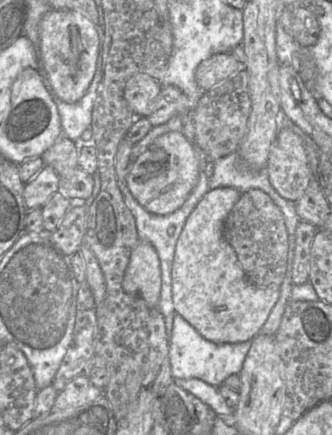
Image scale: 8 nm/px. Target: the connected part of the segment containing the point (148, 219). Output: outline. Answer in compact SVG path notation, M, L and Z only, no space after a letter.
M193 143L193 147L199 162L199 176L198 176L197 184L194 187L194 189L191 191L191 193L189 194L185 202L182 204L182 206L170 214L157 215L148 212L133 197L127 184L125 182L118 181L118 186L122 192L124 202L135 218L135 224L136 224L139 240L150 243L155 248L157 255L159 257L160 270L161 270L161 290L160 290L160 296L158 302L158 309L164 317L168 340L172 333L173 318L176 314L176 311L174 309L173 299L172 299L172 277L171 277L172 263L174 259L176 243L186 223L187 218L194 210L196 205L199 203L199 201L202 199L202 197L209 191L209 178L205 173L205 167L207 163L211 161L211 159L197 145L197 143Z

